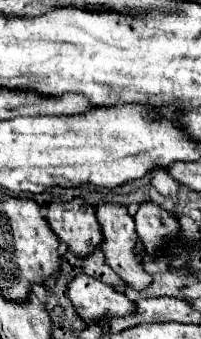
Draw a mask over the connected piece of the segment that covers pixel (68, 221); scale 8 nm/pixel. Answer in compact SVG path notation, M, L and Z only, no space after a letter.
M84 201L52 203L46 207L46 219L56 237L66 243L76 257L88 257L104 243L104 235L94 211Z

